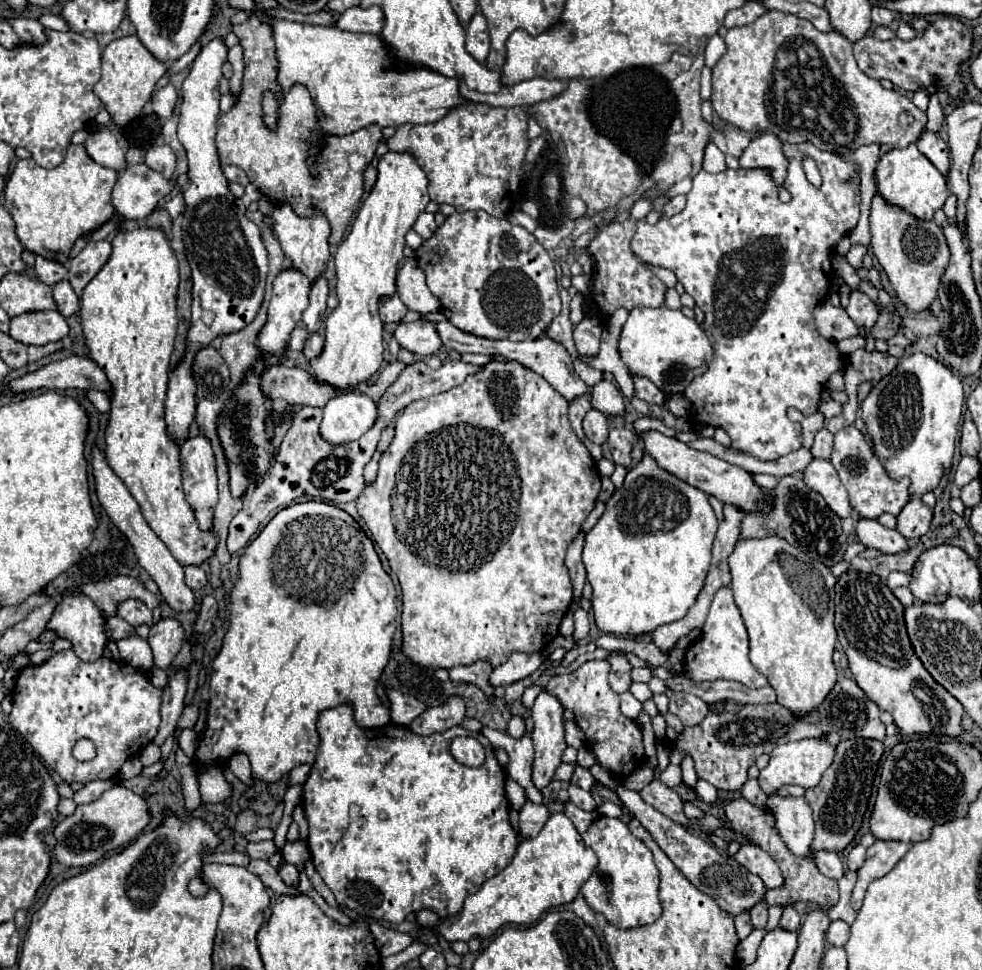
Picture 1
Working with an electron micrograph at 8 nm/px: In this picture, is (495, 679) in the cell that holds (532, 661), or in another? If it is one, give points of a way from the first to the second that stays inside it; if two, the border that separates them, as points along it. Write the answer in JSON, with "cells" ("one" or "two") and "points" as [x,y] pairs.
{"cells":"one","points":[[529,665]]}

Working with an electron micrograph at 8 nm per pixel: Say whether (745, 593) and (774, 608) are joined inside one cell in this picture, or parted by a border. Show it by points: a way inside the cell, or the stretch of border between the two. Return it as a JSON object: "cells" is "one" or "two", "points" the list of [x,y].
{"cells":"one","points":[[759,606]]}

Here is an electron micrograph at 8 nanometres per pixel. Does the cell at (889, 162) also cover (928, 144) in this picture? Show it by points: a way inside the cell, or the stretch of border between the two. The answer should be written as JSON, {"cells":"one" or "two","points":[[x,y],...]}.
{"cells":"two","points":[[916,142],[918,149],[947,176]]}

